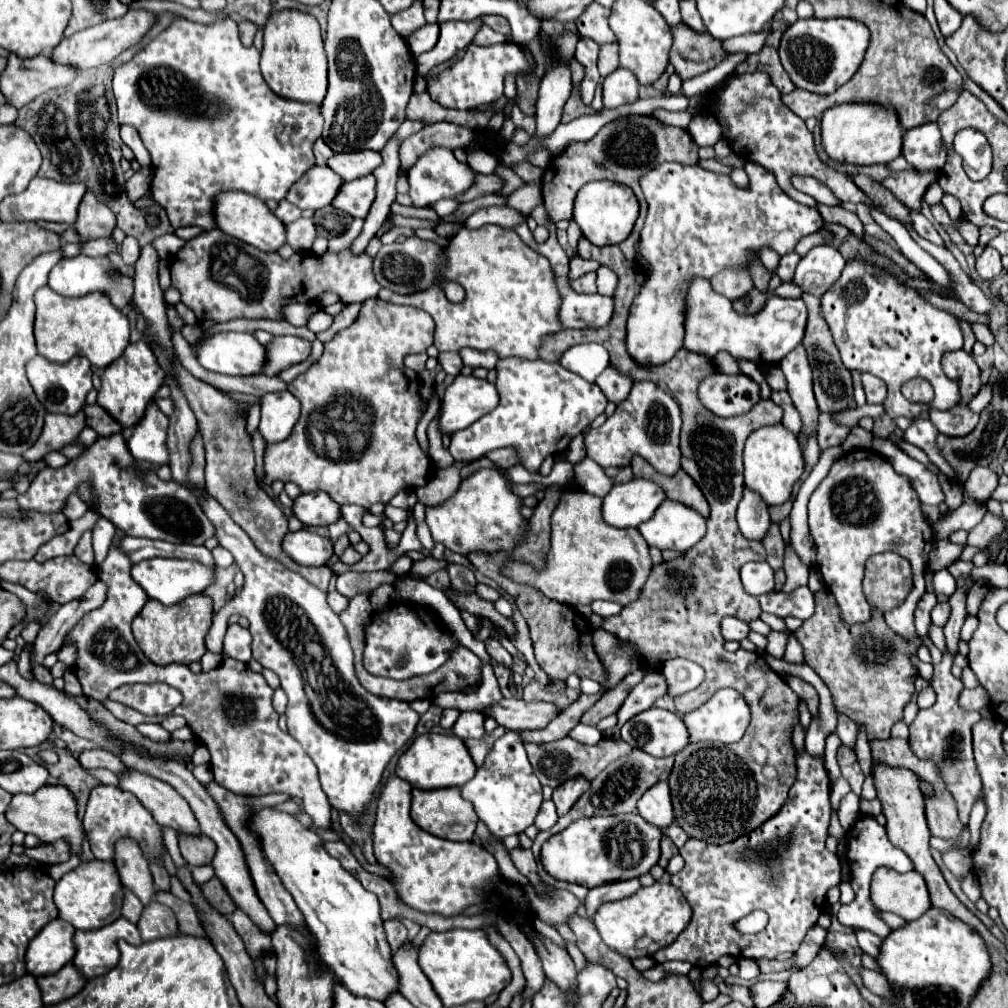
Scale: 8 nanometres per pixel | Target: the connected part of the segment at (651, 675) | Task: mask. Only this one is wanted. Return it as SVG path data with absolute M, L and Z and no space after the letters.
M648 672L648 674L644 676L644 680L630 690L628 698L624 700L624 704L622 704L620 710L616 712L616 716L618 716L618 726L624 726L624 722L630 720L632 716L636 716L636 714L652 708L652 704L654 704L660 696L664 696L666 690L668 690L668 686L666 686L664 676L662 676L660 672Z

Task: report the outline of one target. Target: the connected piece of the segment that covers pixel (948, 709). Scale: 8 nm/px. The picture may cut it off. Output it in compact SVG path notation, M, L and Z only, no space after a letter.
M958 590L950 596L950 606L952 606L952 614L944 626L944 634L946 634L946 652L942 654L942 662L938 662L934 666L934 680L932 686L938 694L934 706L920 710L918 716L914 718L914 722L910 724L910 748L918 758L928 758L932 762L938 764L942 778L950 790L950 794L954 796L956 804L958 804L958 814L962 824L968 824L968 814L972 810L972 804L976 802L976 798L982 792L982 782L980 782L980 774L976 770L976 762L972 756L972 726L976 722L982 720L980 712L964 712L958 704L958 696L964 690L964 684L960 678L956 678L950 670L954 664L954 656L958 654L958 642L960 642L960 628L966 620L966 592Z

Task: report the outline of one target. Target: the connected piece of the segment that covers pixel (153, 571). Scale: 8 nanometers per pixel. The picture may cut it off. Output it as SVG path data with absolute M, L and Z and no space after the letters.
M152 558L152 560L142 560L140 564L134 564L132 578L144 588L144 592L150 598L154 598L166 606L172 606L172 604L182 602L184 598L188 598L192 594L202 594L208 586L212 586L214 578L216 578L216 566L208 568L196 560Z

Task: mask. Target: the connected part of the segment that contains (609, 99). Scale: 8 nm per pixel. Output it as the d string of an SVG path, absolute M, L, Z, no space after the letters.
M618 68L604 78L604 106L618 108L622 104L632 104L638 100L638 80L630 70Z

